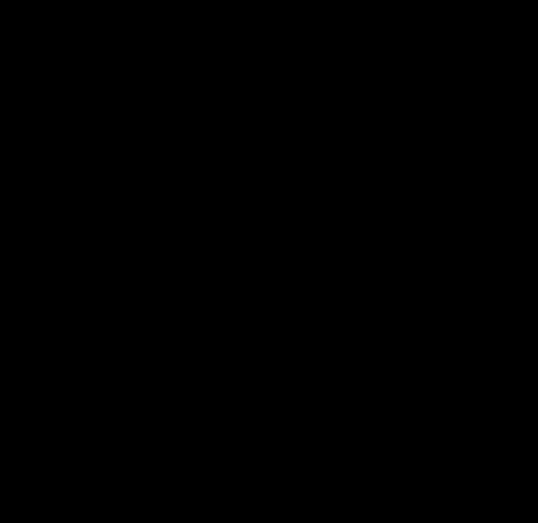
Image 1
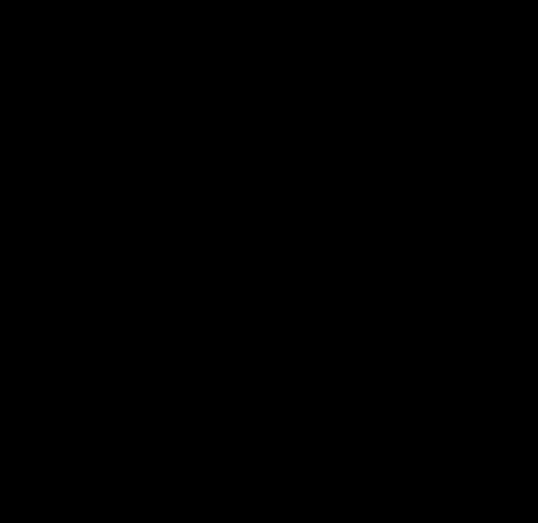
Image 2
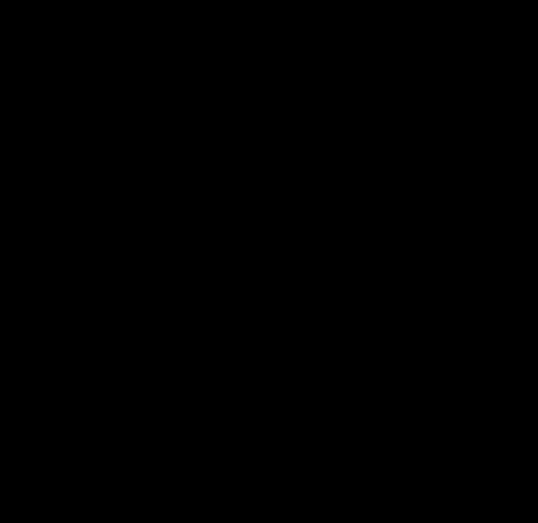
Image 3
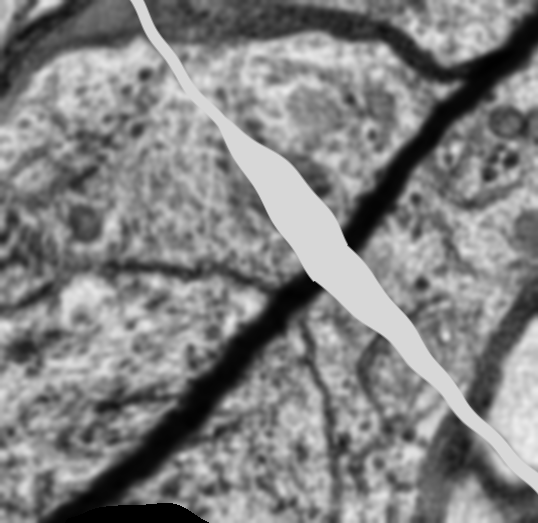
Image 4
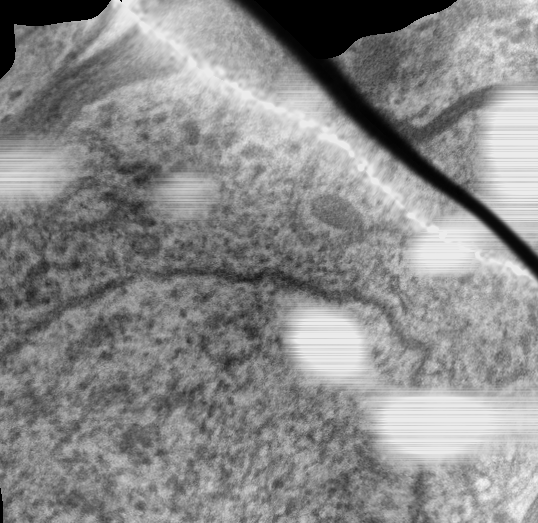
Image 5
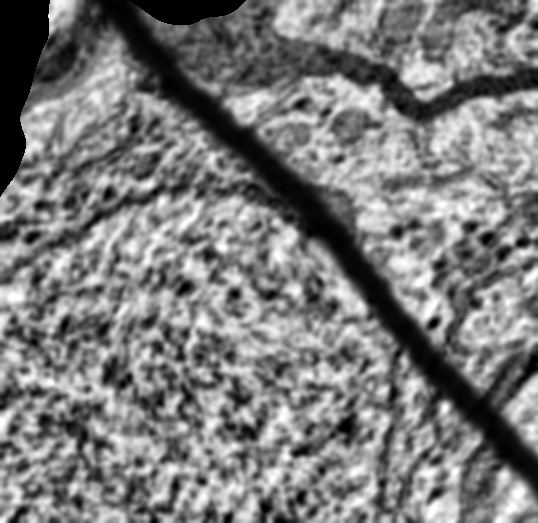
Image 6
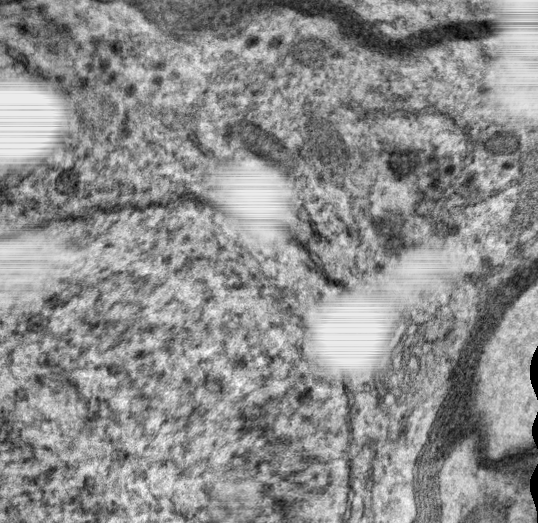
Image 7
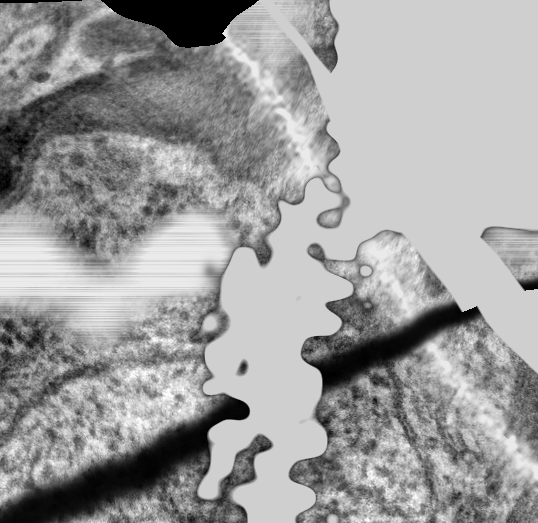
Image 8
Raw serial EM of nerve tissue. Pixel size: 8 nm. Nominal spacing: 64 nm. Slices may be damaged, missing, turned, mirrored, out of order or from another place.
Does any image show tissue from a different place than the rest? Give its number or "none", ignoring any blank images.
none

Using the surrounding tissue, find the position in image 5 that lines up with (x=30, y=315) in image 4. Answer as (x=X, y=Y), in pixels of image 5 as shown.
(x=98, y=301)

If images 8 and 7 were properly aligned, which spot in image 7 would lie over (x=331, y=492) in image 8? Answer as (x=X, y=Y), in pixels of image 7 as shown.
(x=248, y=441)

